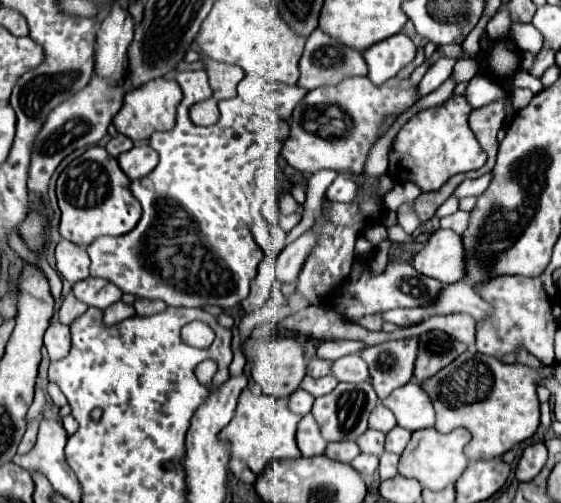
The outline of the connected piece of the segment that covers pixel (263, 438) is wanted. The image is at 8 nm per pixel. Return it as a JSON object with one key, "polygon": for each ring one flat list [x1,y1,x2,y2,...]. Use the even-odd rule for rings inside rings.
{"polygon":[[245,388,239,396,233,420,229,422,229,426,225,430,221,430,219,438,231,442,233,458,241,458,243,462,247,462,247,466,257,476,261,476,269,460,301,456,297,442,295,442,295,432,297,432,299,420,301,420,301,416,293,414,289,410,285,398,273,398,273,396,265,396,265,394,255,396,251,390]]}

